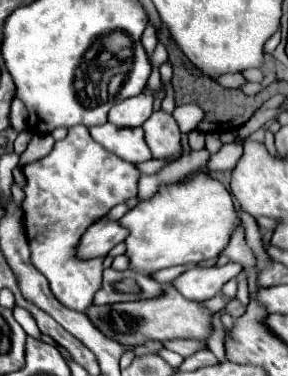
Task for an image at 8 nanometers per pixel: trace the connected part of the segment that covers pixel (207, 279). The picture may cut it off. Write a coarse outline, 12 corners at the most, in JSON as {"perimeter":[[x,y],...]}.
{"perimeter":[[239,263],[191,267],[173,285],[193,301],[207,301],[243,271]]}

